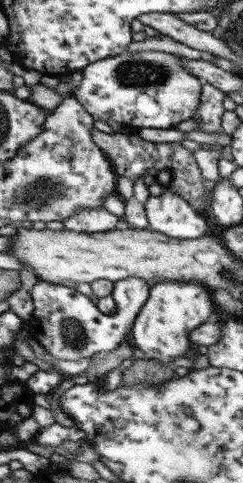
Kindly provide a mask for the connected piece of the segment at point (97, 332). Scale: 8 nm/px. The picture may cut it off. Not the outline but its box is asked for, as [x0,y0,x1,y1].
[27,277,149,360]

